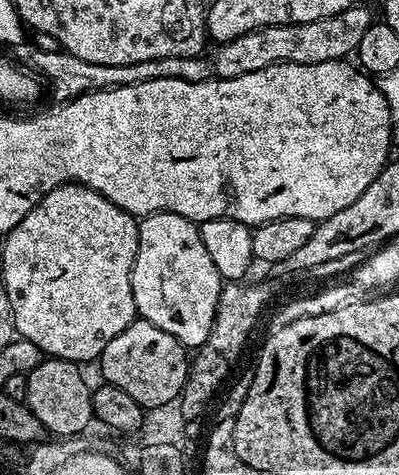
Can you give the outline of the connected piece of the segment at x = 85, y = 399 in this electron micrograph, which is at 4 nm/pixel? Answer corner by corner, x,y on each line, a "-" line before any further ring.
46,357
27,375
27,392
25,393
25,405
41,422
46,431
53,436
70,436
82,433
88,422
94,421
91,408
90,383
85,383
81,375
82,367
67,359

